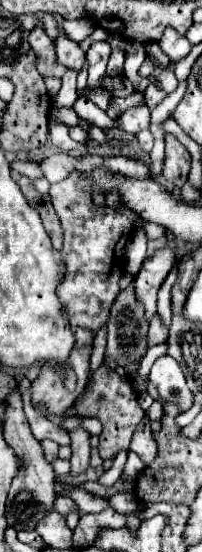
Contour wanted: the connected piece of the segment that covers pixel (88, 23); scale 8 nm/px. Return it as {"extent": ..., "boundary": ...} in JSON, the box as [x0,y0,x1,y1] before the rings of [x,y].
{"extent":[60,19,96,41],"boundary":[[[74,19],[74,21],[62,21],[60,27],[64,29],[64,33],[72,39],[72,41],[84,41],[88,35],[92,35],[92,31],[96,29],[96,25],[92,23],[92,19]]]}

